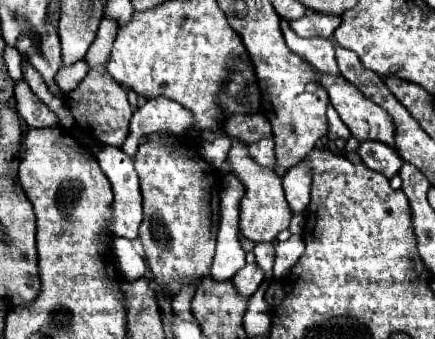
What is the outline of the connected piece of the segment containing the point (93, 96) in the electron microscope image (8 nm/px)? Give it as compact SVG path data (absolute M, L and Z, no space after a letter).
M106 17L102 18L98 28L98 38L94 40L94 44L90 46L84 58L89 65L88 76L78 84L76 90L68 94L68 104L70 104L72 116L76 118L76 124L82 128L94 128L92 134L100 144L108 144L116 148L120 148L124 140L128 138L128 124L132 118L132 108L128 104L126 90L120 88L108 76L105 68L118 28L116 21Z

